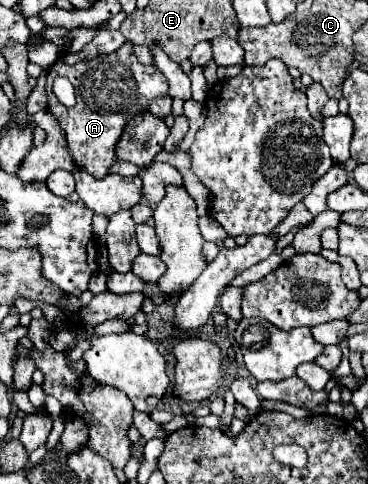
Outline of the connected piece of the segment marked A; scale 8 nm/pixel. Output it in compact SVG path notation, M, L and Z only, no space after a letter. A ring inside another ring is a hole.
M127 41L121 49L109 55L95 57L91 61L77 63L73 67L65 65L61 59L51 67L47 75L47 97L49 97L49 111L59 121L61 129L67 137L69 153L77 167L91 173L95 179L105 177L111 165L117 161L115 145L123 135L123 129L129 117L135 117L141 111L147 111L151 101L165 97L169 91L169 83L165 75L155 65L141 65L133 55L133 45ZM67 77L75 87L77 105L65 107L53 93L53 79Z

